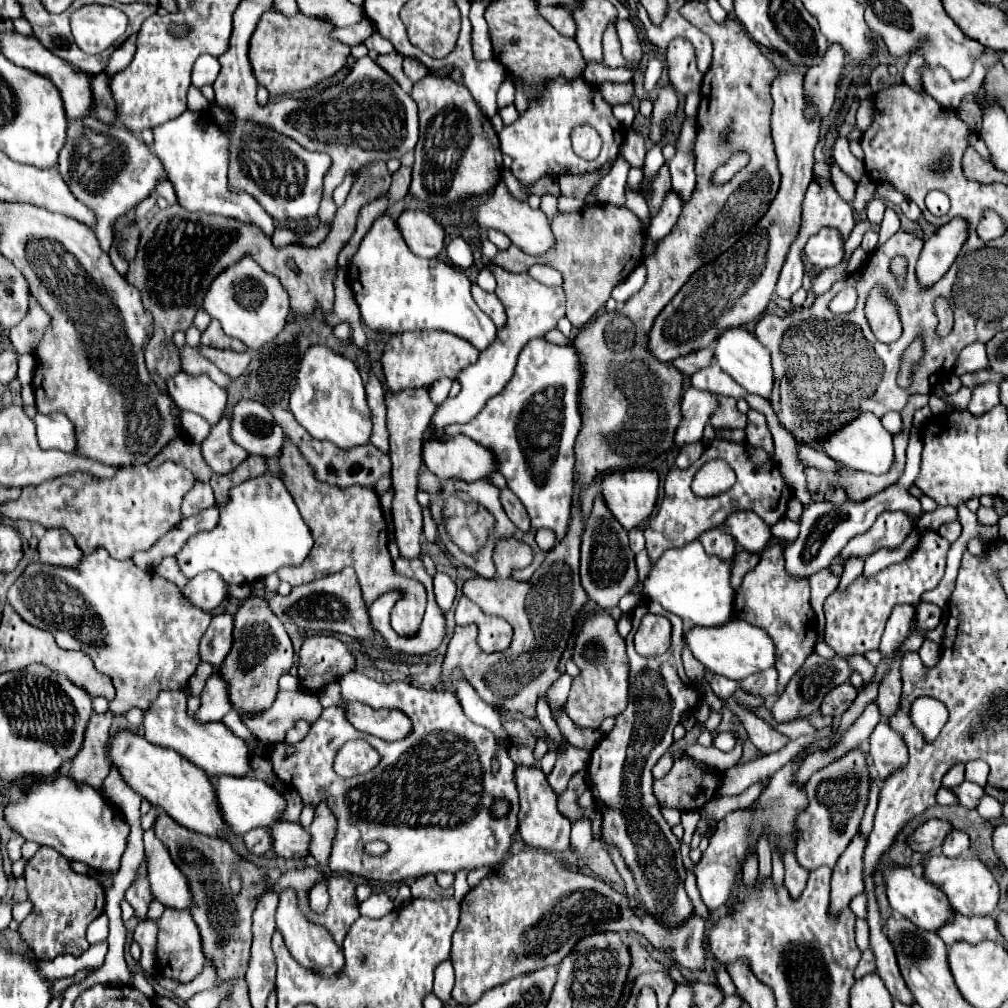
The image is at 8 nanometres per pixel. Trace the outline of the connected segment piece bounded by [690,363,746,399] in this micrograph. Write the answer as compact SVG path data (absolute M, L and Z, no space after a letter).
M712 363L706 369L696 371L690 379L692 379L692 385L696 389L708 389L708 391L716 391L716 393L730 395L736 399L746 395L746 391L726 371L722 371L720 365L716 365L716 363Z

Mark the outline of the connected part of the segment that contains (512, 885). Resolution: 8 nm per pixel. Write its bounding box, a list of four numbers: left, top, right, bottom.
[452,844,706,1005]

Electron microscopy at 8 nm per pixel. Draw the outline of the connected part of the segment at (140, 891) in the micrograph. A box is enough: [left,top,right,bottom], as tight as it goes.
[124,877,154,921]

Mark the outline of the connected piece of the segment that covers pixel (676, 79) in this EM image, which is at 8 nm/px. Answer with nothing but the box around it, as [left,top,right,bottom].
[668,39,702,95]

